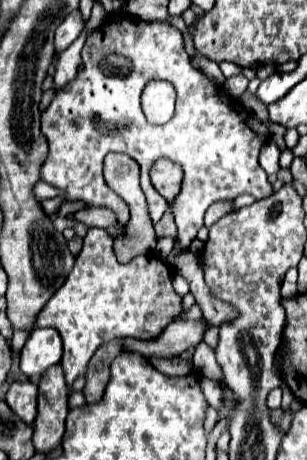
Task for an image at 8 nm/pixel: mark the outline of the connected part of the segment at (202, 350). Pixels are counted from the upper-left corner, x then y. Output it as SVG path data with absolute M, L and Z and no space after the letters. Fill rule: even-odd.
M204 341L196 345L196 353L194 353L194 367L196 371L200 371L204 377L212 379L212 381L220 381L222 379L222 367L216 361L216 353L212 347L208 347Z

